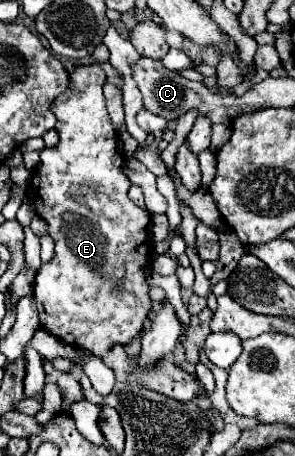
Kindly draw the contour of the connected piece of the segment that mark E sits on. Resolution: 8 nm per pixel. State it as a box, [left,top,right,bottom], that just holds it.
[27,64,153,356]

